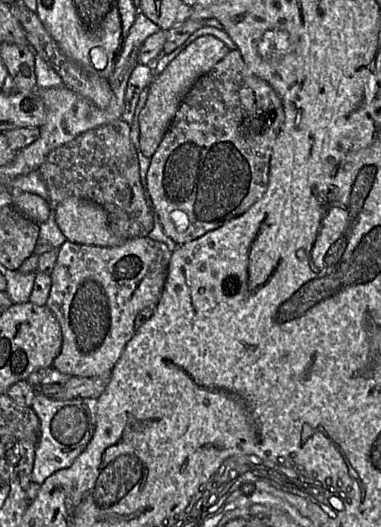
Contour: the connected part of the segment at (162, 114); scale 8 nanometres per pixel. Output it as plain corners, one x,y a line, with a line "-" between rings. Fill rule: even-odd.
205,35
190,43
162,73
153,77
147,88
147,100
138,117
139,148
144,156
153,156
193,84
229,52
230,49
222,41
214,36

